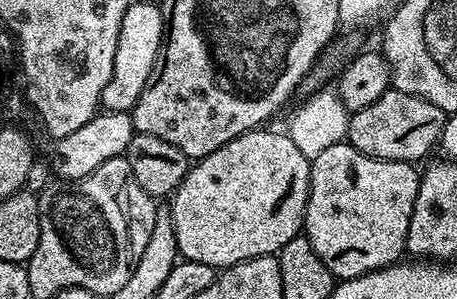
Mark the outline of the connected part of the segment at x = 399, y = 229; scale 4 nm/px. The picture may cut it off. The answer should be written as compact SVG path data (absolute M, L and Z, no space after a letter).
M349 143L326 147L326 151L322 151L322 155L311 158L310 164L312 170L310 171L310 187L308 188L308 202L304 212L302 233L303 236L307 237L310 247L314 247L314 251L318 251L318 259L322 259L322 263L326 263L326 267L332 272L332 276L340 281L349 281L355 277L364 277L376 269L385 269L388 265L397 264L403 258L400 256L405 256L406 253L410 215L414 211L414 199L418 199L421 170L410 161L384 161L381 158L372 158L370 155L356 150Z

